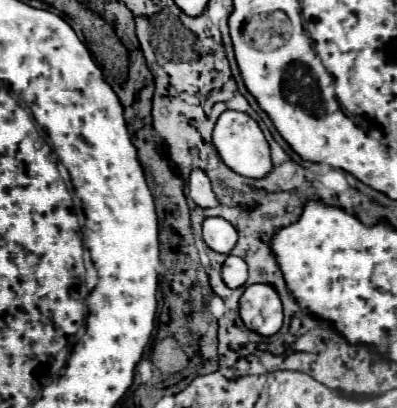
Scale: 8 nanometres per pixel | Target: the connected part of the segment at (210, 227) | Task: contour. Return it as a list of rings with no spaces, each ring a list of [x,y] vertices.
[[[206,217],[204,221],[204,241],[216,253],[230,253],[238,241],[238,233],[232,223],[222,217]]]

